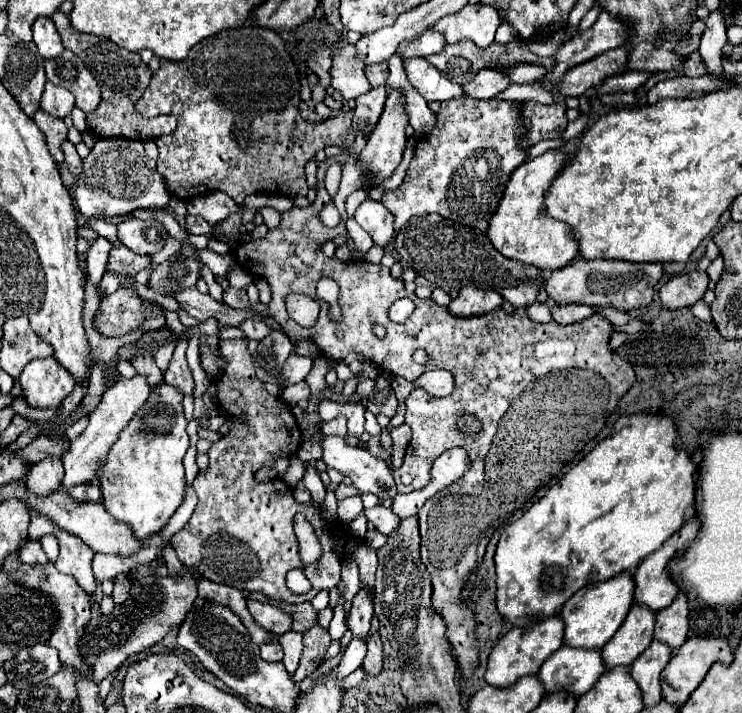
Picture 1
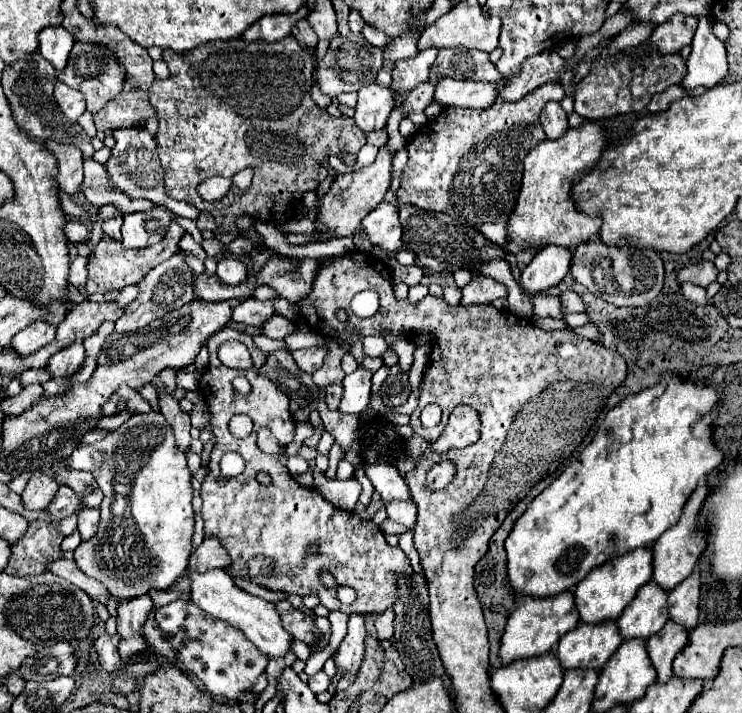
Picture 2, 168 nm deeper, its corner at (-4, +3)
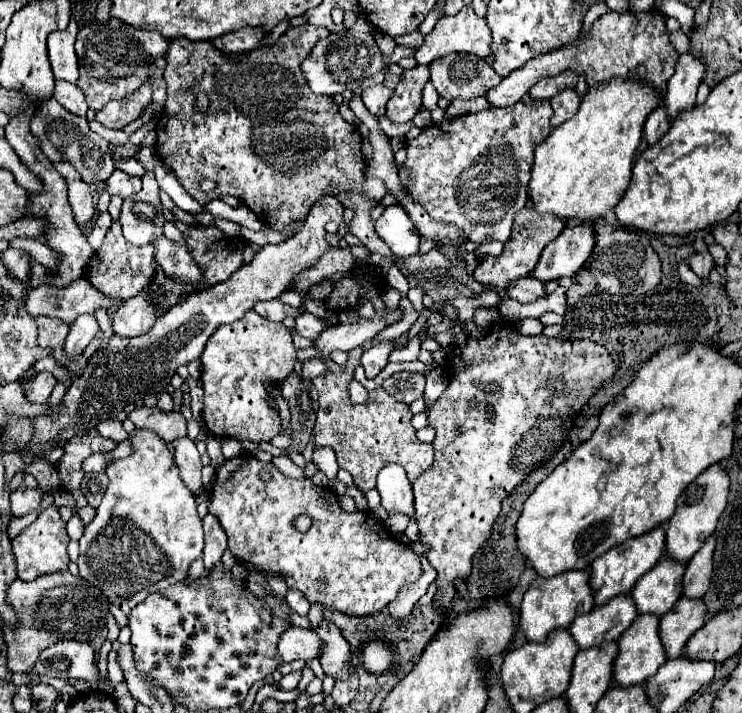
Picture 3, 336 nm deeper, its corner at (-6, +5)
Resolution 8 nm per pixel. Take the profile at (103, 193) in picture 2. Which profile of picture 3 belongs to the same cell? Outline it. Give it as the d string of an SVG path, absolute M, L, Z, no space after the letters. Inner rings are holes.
M114 170L110 174L110 178L104 182L106 190L110 196L122 196L122 198L130 198L134 194L140 192L142 188L142 180L138 176L130 176L122 170Z

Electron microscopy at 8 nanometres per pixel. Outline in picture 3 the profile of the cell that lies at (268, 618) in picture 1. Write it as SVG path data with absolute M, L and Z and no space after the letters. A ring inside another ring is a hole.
M322 620L320 626L312 626L312 630L318 634L318 638L324 642L320 646L320 664L326 674L334 678L346 678L346 662L350 660L350 644L340 634L338 626Z

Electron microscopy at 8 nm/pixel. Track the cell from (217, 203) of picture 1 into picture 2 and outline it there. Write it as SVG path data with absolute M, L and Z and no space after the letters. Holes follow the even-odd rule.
M122 128L122 130L114 130L112 136L116 138L116 146L112 148L112 156L106 164L108 174L112 178L112 184L126 192L130 198L148 198L150 202L168 208L170 212L184 216L184 218L198 218L198 208L186 204L186 202L178 202L174 198L170 198L164 190L164 170L160 166L160 160L156 156L156 140L150 134L150 130L146 128Z

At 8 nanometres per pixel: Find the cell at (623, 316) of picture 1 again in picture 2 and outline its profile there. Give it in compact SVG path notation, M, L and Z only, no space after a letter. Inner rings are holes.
M566 290L560 294L560 302L562 302L562 310L567 313L585 313L587 306L582 302L582 298L574 292L574 290Z

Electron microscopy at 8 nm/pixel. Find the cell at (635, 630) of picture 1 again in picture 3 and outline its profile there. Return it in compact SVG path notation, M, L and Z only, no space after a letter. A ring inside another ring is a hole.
M660 558L658 564L652 568L652 572L646 572L630 592L638 614L654 614L660 618L666 612L670 612L682 594L682 572L684 568L674 568L674 564L666 564L666 560Z

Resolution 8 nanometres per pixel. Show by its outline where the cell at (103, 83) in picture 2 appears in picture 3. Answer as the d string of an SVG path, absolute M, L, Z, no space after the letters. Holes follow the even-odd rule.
M118 18L82 26L76 40L76 56L80 66L80 78L76 84L84 92L90 110L102 110L108 100L124 98L134 92L146 80L148 66L154 58L166 52L166 44L168 42L164 36L130 28Z

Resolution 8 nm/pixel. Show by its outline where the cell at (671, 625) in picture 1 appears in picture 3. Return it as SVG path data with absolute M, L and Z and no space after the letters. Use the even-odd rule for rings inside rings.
M714 536L706 540L706 544L694 554L694 560L686 566L682 580L682 596L698 600L706 594L712 576L712 552L714 552Z

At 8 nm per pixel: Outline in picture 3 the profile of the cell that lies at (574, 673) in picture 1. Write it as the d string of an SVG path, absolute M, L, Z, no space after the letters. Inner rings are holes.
M618 596L618 600L610 600L610 604L594 608L586 616L578 616L568 630L580 650L588 650L606 640L618 640L636 616L630 596Z

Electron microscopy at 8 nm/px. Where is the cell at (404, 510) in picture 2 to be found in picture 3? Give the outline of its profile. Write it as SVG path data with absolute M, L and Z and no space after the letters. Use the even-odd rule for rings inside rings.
M388 514L388 518L386 518L386 526L388 526L388 530L392 532L392 534L396 534L396 532L404 532L406 530L406 526L410 524L410 516L404 516L404 514Z

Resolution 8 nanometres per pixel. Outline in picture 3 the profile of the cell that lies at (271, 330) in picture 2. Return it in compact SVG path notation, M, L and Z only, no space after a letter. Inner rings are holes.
M304 312L304 314L300 314L300 316L296 318L294 332L300 334L300 336L304 336L304 338L314 340L314 338L320 336L320 332L324 332L324 330L326 330L326 320L318 318L318 316L312 316L312 314Z

